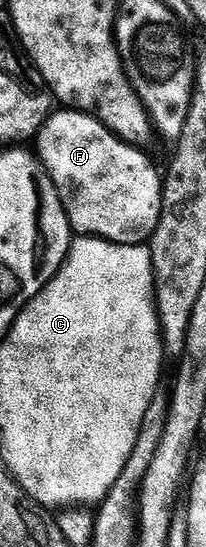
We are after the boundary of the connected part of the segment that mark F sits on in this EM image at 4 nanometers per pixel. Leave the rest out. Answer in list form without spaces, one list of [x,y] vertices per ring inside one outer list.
[[[61,108],[61,111],[58,109],[56,112],[50,114],[49,118],[43,123],[40,133],[35,138],[35,143],[37,143],[38,152],[41,153],[41,156],[39,156],[40,161],[50,166],[53,170],[53,176],[58,183],[62,184],[62,182],[65,182],[70,196],[73,197],[69,204],[67,203],[67,217],[72,222],[78,235],[106,238],[109,242],[118,242],[124,246],[140,246],[150,241],[150,238],[153,237],[156,231],[161,216],[163,178],[161,174],[160,176],[157,175],[157,170],[149,163],[148,156],[143,151],[136,150],[133,147],[134,143],[132,141],[126,140],[120,134],[114,133],[100,118],[86,112],[84,109]]]

